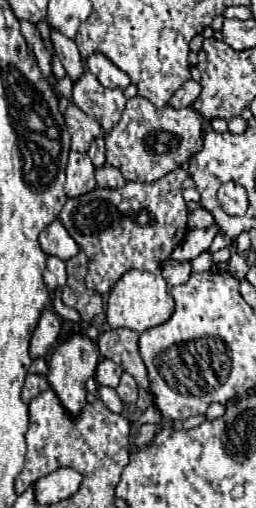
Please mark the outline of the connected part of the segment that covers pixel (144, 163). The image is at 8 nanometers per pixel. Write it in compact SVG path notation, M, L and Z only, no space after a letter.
M145 97L129 99L121 121L109 135L105 135L107 163L117 167L127 181L145 183L153 183L175 167L185 165L195 153L201 151L201 145L201 117L193 107L177 111L165 105L157 109Z

